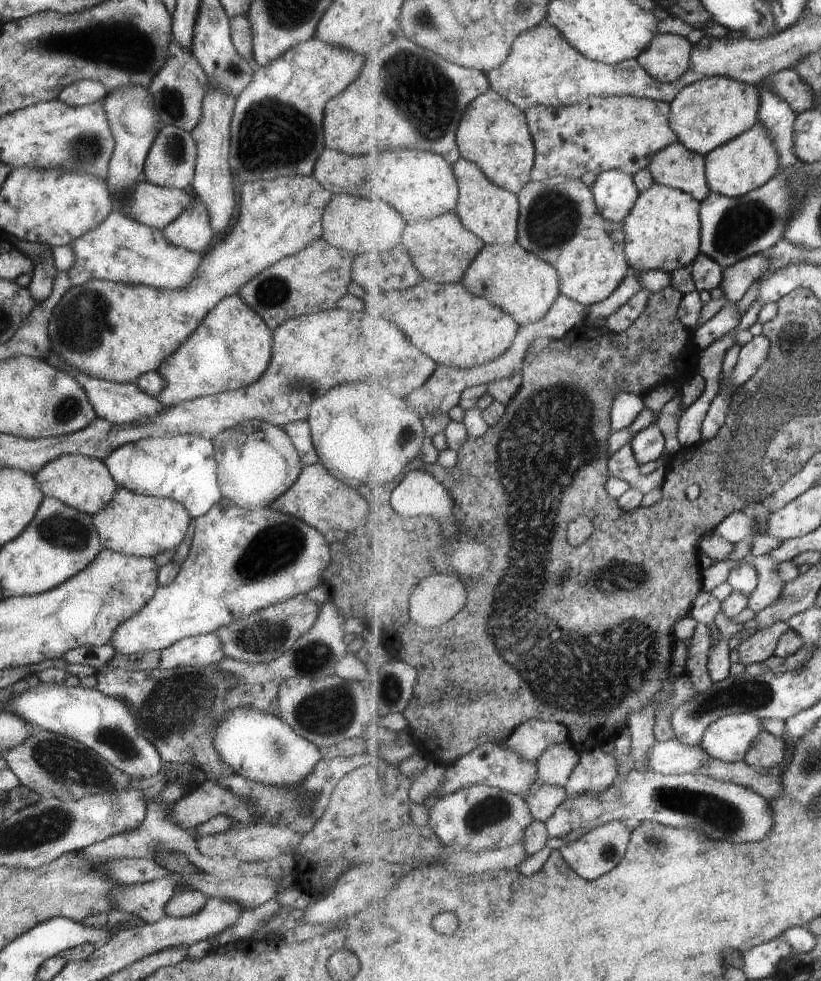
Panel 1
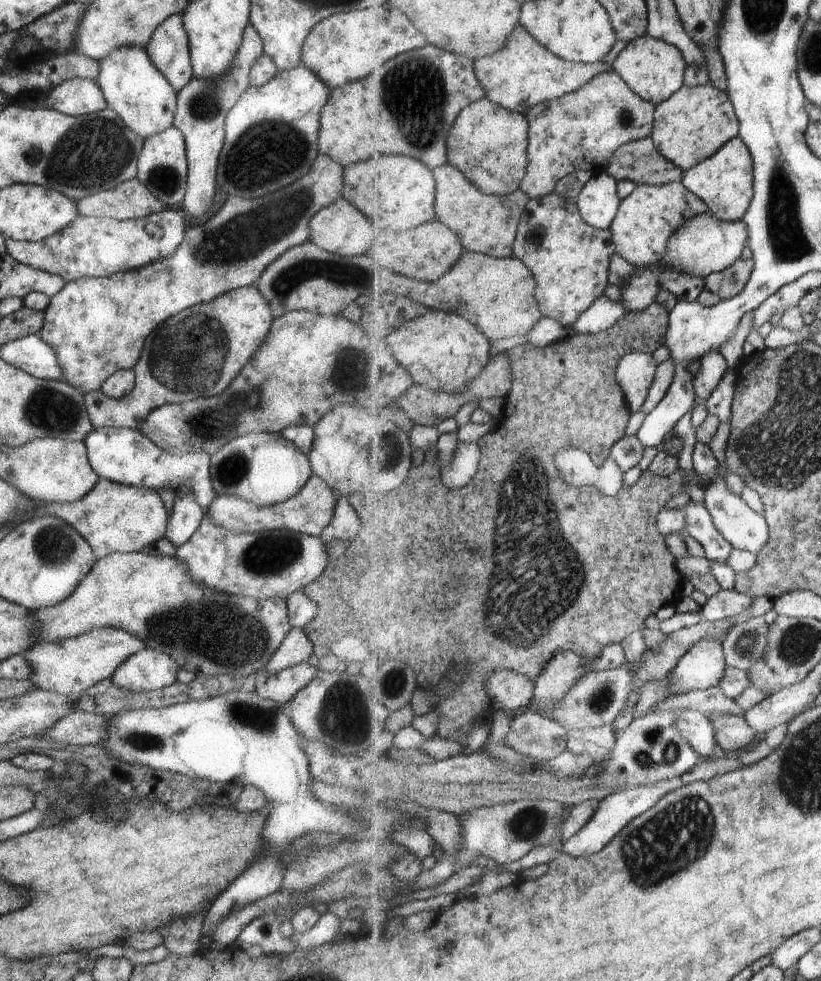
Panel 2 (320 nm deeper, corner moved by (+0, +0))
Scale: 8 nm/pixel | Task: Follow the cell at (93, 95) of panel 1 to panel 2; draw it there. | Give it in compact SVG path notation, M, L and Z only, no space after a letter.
M75 77L44 94L42 107L76 117L105 109L107 103L93 80Z

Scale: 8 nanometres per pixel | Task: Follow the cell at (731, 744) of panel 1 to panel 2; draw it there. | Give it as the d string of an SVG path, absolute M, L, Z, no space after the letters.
M693 709L679 711L676 727L702 758L710 759L721 753L710 715Z

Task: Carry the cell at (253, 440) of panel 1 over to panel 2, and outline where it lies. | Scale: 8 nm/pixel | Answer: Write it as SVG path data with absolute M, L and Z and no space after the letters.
M259 432L241 435L228 440L210 456L209 476L216 494L238 496L259 506L279 504L281 501L287 500L290 496L297 494L302 484L305 484L311 475L308 456L279 433Z

